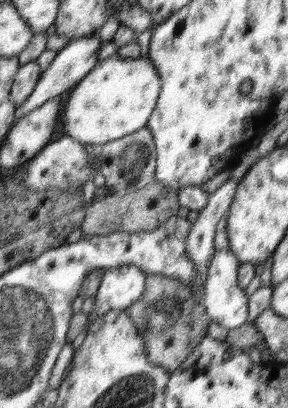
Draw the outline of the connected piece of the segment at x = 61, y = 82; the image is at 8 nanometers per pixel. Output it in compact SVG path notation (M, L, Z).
M85 36L76 40L72 39L64 48L59 50L51 64L39 76L27 101L16 108L16 119L21 119L37 107L41 107L46 101L74 88L98 64L101 44L99 36Z

